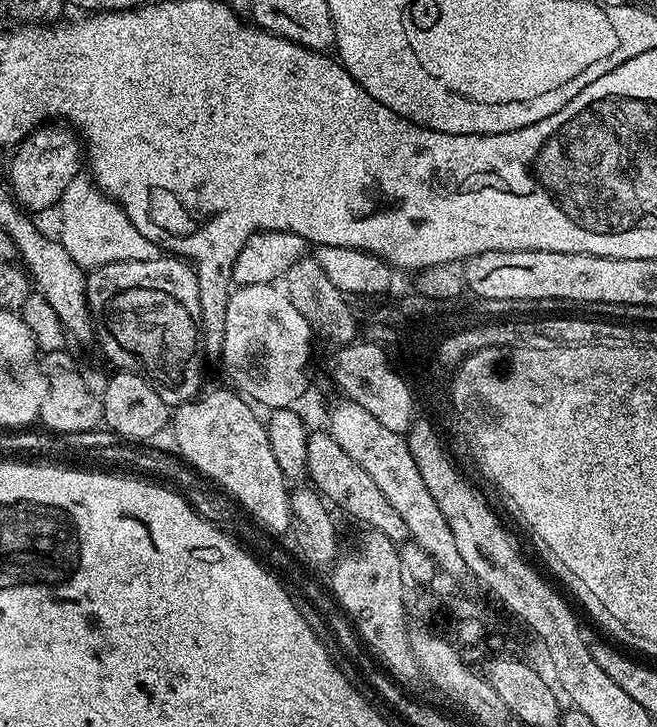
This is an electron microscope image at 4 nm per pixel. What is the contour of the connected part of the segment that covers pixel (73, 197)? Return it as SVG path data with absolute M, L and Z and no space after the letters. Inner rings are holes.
M87 175L76 176L74 182L66 186L59 206L63 217L60 244L82 269L91 270L103 264L131 260L146 262L158 254L156 244L143 236L138 226L134 226L134 222L124 213L123 206L104 195Z

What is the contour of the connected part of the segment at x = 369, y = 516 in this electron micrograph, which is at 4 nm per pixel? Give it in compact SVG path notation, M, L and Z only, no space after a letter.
M313 431L309 435L306 460L308 462L307 479L311 487L315 488L325 501L333 505L336 503L342 511L349 512L356 520L361 520L371 531L386 534L386 538L390 538L398 546L409 539L406 522L402 522L402 514L398 514L398 510L390 506L386 494L378 490L378 482L374 482L374 478L370 478L370 474L366 474L366 470L362 470L362 466L358 466L358 462L354 462L354 458L350 458L350 454L342 450L342 446L338 446L331 431Z

